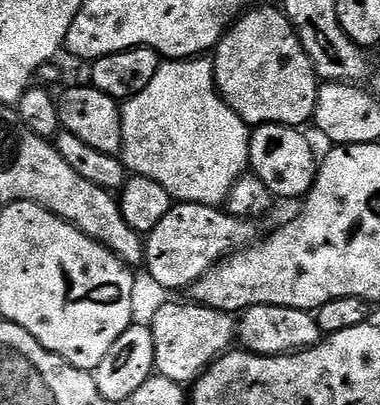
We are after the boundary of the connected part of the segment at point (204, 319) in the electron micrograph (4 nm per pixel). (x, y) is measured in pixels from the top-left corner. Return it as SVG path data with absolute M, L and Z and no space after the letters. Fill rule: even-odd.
M182 300L159 307L153 314L151 329L155 340L156 373L167 380L175 380L175 384L188 387L204 374L212 362L230 353L234 345L232 342L235 342L239 334L239 322L227 312Z

